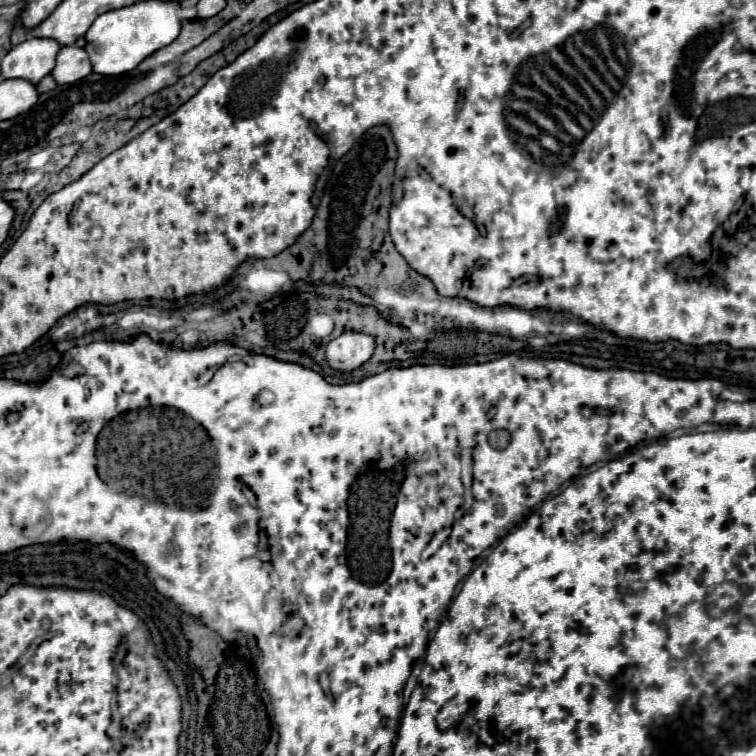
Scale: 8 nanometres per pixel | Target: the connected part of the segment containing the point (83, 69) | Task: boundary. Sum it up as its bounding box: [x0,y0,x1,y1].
[52,46,92,84]

